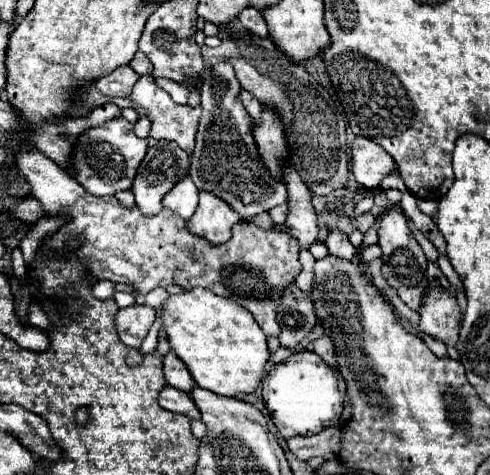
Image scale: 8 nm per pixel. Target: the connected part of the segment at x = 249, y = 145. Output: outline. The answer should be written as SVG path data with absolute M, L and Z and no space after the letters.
M221 62L217 66L211 68L209 76L213 80L203 80L201 82L201 106L203 106L203 114L201 114L201 122L199 122L199 132L197 132L197 144L191 156L191 178L193 182L199 186L199 190L207 190L217 194L219 198L223 198L225 202L229 202L245 220L257 218L263 212L283 204L287 200L287 192L285 192L285 184L281 180L275 180L271 176L271 172L267 170L267 166L263 164L263 158L259 154L259 148L255 144L253 138L253 120L247 114L247 110L241 104L241 84L235 78L235 70L229 62Z

